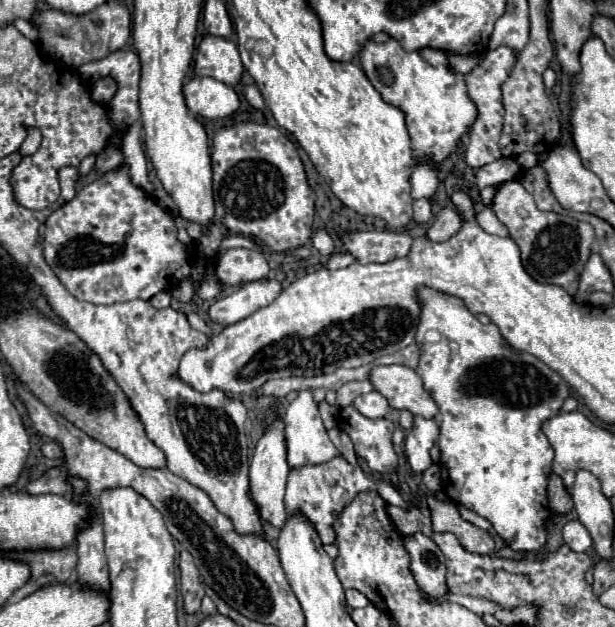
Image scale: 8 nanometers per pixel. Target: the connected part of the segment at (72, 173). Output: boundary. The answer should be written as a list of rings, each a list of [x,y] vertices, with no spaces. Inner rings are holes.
[[[65,166],[59,170],[59,182],[61,182],[61,196],[59,196],[59,202],[65,204],[71,200],[71,196],[75,192],[75,182],[77,182],[77,176],[79,176],[79,170],[75,170],[73,166]]]

